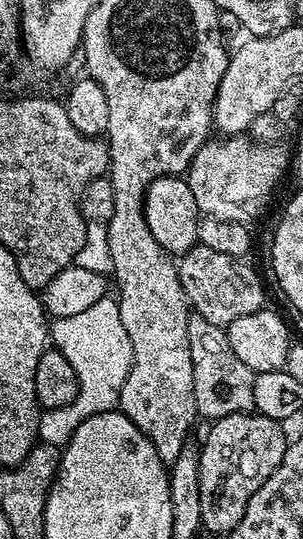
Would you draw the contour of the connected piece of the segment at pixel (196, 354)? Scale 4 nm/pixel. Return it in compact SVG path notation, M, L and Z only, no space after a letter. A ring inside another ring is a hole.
M192 312L188 316L186 332L190 340L190 360L194 368L194 400L196 401L197 415L201 419L215 420L231 414L249 413L254 407L256 375L252 373L250 368L246 368L246 364L242 364L242 360L238 360L234 348L230 348L227 329L218 324L210 324L210 320L206 320L206 316Z

